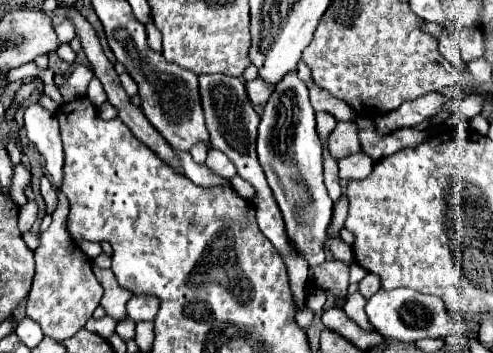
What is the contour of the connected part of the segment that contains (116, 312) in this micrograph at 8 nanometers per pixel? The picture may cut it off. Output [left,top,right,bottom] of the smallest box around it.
[93,266,133,320]

